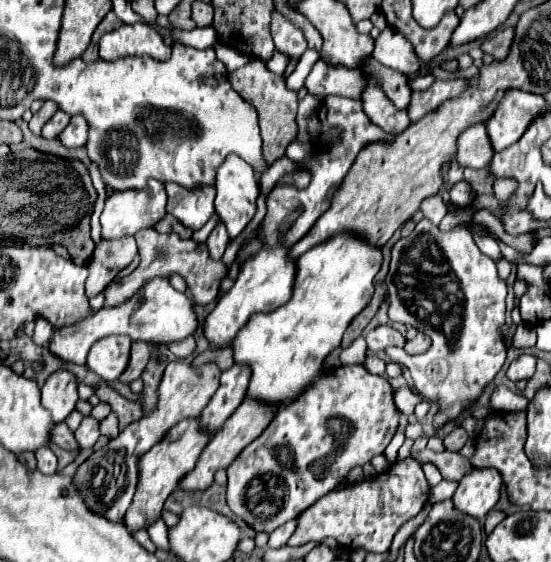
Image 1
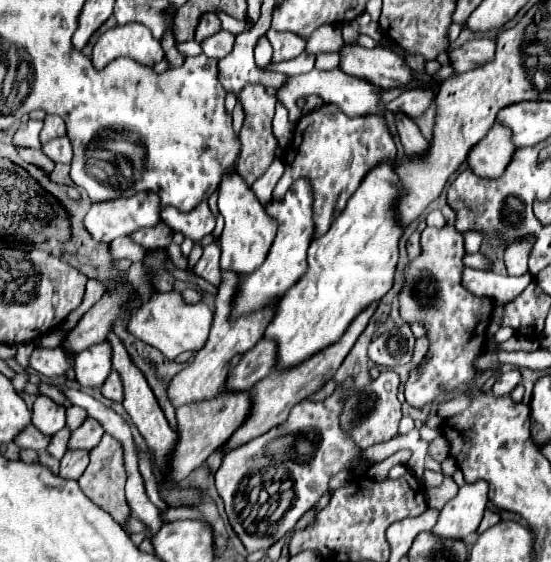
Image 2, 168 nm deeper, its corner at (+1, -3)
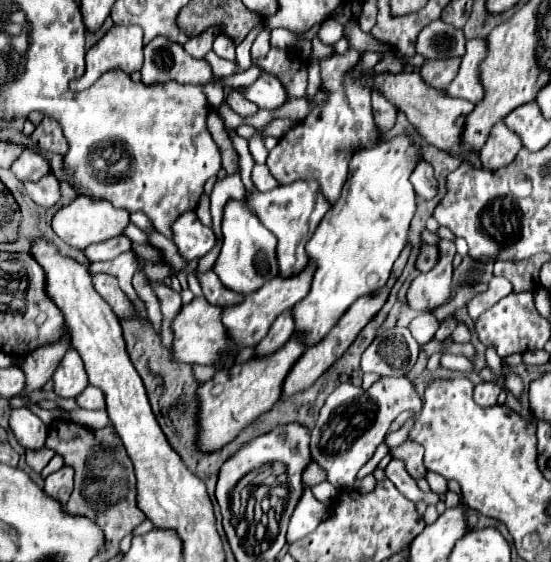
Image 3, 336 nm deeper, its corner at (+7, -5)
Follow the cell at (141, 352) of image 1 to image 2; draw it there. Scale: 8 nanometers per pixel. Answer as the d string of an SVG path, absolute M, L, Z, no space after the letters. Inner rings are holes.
M115 371L101 385L101 395L107 397L107 399L111 399L111 401L121 401L123 399L123 387L121 387L119 375Z

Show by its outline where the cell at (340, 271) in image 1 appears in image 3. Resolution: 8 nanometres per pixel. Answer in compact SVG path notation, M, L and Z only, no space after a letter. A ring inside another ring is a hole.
M405 135L381 141L379 147L357 151L353 155L349 163L349 179L341 191L339 201L327 211L315 235L307 243L307 257L315 265L315 273L309 295L291 309L295 333L301 337L305 347L317 345L335 327L335 323L351 307L351 303L355 303L361 295L375 293L379 287L387 283L391 267L407 243L409 223L415 213L415 191L413 185L409 183L409 175L419 159L421 159L419 145Z

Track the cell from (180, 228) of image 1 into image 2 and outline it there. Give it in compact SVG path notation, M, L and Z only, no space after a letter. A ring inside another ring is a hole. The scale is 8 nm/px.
M161 221L155 227L147 227L147 229L139 229L139 231L131 233L129 239L133 239L137 245L141 245L147 251L153 251L153 249L169 245L171 243L171 235L173 235L171 227Z

